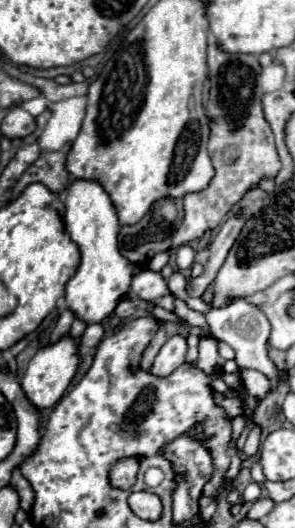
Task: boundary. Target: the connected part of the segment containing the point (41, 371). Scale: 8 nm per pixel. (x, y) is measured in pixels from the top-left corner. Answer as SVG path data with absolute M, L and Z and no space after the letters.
M62 336L58 342L54 344L48 344L44 348L40 348L36 352L36 356L30 360L20 384L26 392L26 396L30 398L30 402L38 408L38 410L44 410L44 408L50 408L54 406L66 392L66 388L70 386L72 378L76 376L78 372L78 366L82 362L82 352L80 352L80 344L70 336Z

